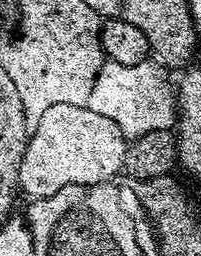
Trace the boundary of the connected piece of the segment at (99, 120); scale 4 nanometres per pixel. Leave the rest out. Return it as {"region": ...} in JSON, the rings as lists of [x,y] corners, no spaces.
{"region":[[[64,104],[63,106],[51,106],[51,110],[40,113],[38,122],[32,129],[29,137],[29,145],[23,156],[21,169],[19,170],[19,188],[29,198],[50,196],[63,186],[75,186],[76,184],[98,184],[104,180],[114,179],[117,172],[127,164],[127,137],[124,131],[110,118],[102,114],[95,114],[94,110],[83,104]]]}

